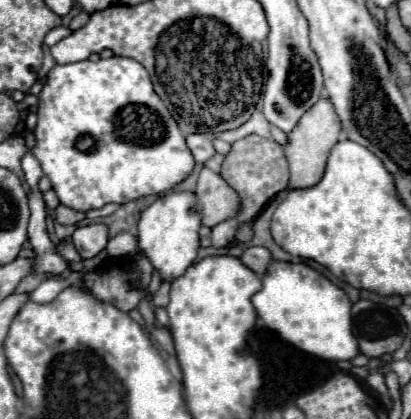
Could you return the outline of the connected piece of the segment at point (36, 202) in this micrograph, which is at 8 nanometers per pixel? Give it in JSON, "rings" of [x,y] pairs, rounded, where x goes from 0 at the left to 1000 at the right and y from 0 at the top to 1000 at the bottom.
{"rings":[[[73,453],[73,535],[68,535],[68,573],[88,597],[88,649],[112,654],[151,654],[165,630],[151,611],[131,601],[131,582],[112,554],[112,482],[97,453]]]}

